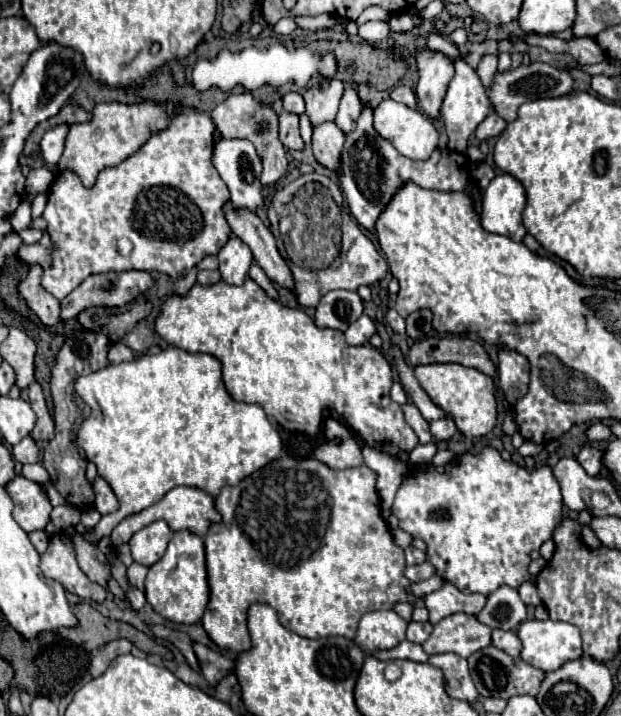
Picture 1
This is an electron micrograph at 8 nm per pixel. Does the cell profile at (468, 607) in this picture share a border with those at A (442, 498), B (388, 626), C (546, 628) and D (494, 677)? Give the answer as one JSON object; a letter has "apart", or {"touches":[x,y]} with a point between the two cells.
{"A":{"touches":[462,590]},"B":"apart","C":"apart","D":"apart"}

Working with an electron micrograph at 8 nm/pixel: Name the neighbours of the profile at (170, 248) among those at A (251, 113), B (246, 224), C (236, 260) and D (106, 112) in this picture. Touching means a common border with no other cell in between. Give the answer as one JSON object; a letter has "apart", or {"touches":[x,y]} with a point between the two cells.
{"A":{"touches":[212,121]},"B":{"touches":[226,217]},"C":{"touches":[224,244]},"D":{"touches":[114,165]}}

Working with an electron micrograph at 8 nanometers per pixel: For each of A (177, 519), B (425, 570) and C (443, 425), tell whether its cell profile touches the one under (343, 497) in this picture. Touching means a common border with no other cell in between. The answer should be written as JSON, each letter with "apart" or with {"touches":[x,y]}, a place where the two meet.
{"A":{"touches":[214,522]},"B":{"touches":[405,575]},"C":"apart"}

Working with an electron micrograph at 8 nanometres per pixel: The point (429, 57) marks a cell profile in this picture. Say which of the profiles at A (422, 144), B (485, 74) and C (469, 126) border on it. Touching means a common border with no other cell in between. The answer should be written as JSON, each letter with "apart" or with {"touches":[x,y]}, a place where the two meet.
{"A":{"touches":[424,113]},"B":"apart","C":{"touches":[447,89]}}

